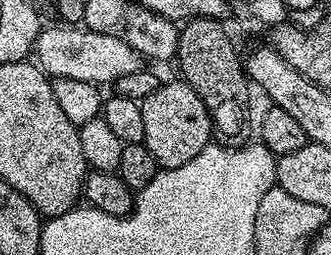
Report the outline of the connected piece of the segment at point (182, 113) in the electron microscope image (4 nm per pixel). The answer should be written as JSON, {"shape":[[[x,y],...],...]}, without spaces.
{"shape":[[[176,79],[170,84],[158,83],[157,89],[151,94],[147,94],[145,100],[140,101],[143,110],[144,146],[155,158],[158,169],[174,168],[183,166],[183,162],[191,162],[191,158],[195,158],[195,154],[199,154],[199,150],[203,150],[211,143],[211,137],[214,135],[213,123],[201,96],[195,94],[193,87],[186,84],[184,79]]]}

